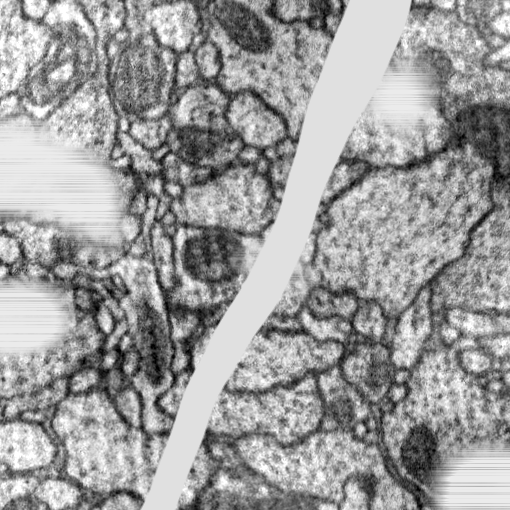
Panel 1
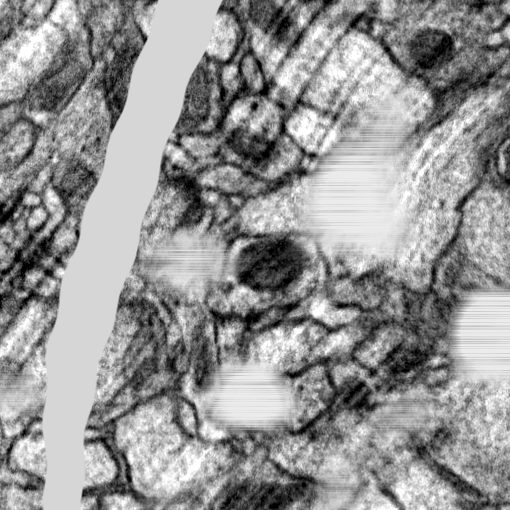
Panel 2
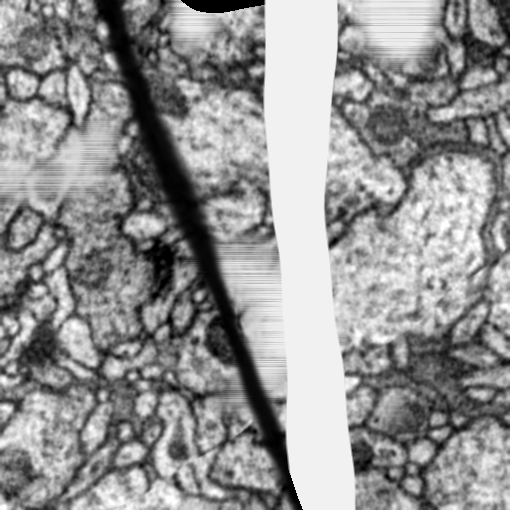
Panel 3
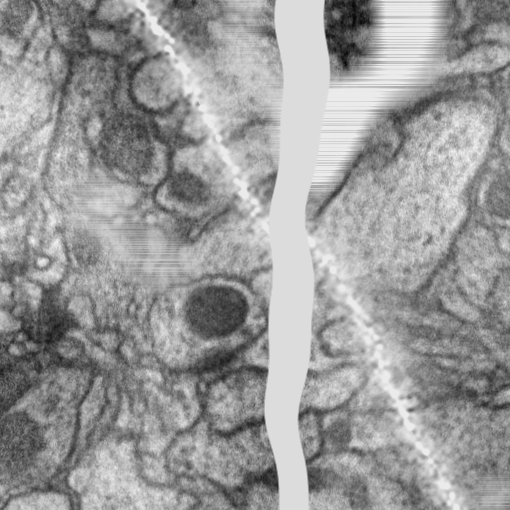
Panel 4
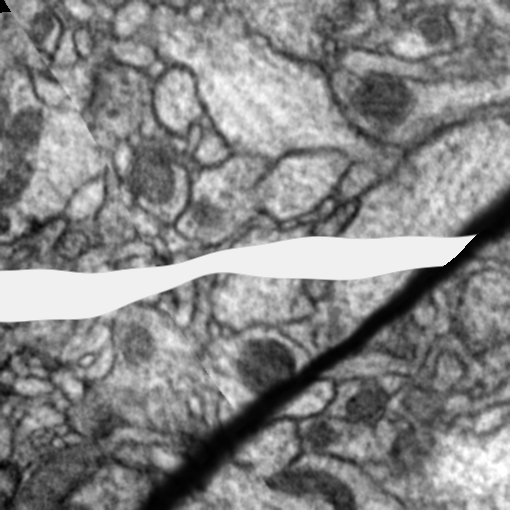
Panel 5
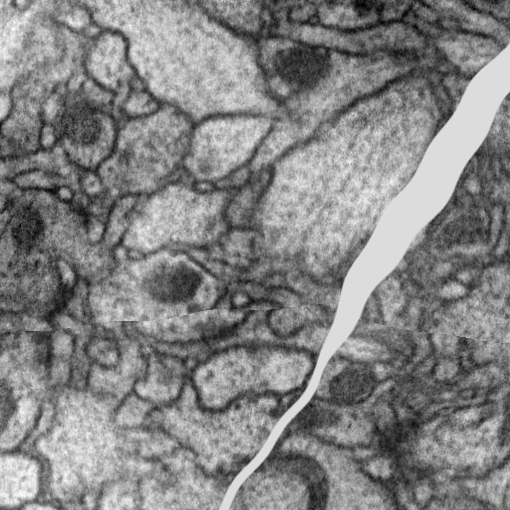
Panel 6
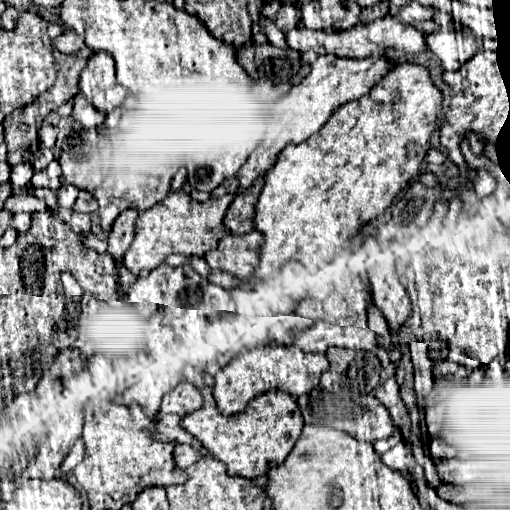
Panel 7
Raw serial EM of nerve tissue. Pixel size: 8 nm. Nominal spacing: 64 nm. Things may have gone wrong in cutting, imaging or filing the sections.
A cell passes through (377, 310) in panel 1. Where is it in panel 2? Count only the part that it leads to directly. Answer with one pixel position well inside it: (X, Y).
(394, 296)

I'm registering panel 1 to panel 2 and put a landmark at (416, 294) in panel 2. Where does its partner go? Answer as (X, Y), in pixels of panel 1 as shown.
(396, 308)

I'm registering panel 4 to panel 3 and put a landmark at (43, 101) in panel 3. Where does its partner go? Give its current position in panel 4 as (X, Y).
(25, 73)

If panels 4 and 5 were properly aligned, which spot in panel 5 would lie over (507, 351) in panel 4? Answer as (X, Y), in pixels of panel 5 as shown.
(483, 365)

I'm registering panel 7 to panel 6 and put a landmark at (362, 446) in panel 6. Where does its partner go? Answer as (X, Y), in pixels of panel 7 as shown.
(375, 438)

